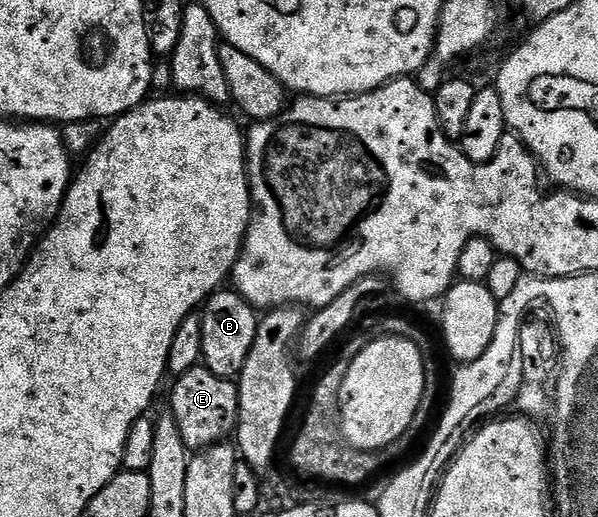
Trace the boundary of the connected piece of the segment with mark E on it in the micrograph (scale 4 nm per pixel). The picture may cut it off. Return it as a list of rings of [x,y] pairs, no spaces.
[[[205,365],[193,366],[188,372],[177,375],[174,391],[170,394],[169,413],[174,415],[176,428],[180,428],[180,436],[184,440],[186,449],[191,452],[204,450],[208,446],[215,446],[235,433],[238,424],[238,387],[229,378],[221,378],[206,369]]]

